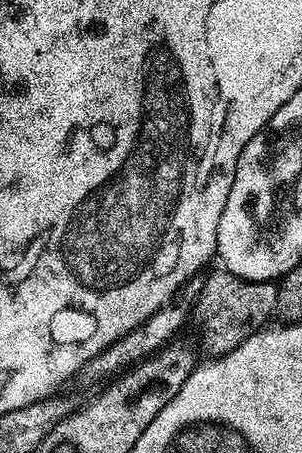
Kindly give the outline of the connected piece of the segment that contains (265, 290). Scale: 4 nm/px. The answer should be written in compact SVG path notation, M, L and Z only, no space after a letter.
M225 268L217 269L205 275L197 305L206 321L206 346L214 356L229 354L238 346L247 345L271 321L269 318L275 317L280 289L277 281L249 282Z

